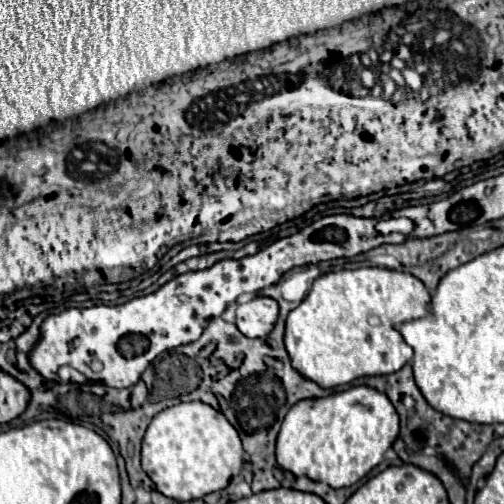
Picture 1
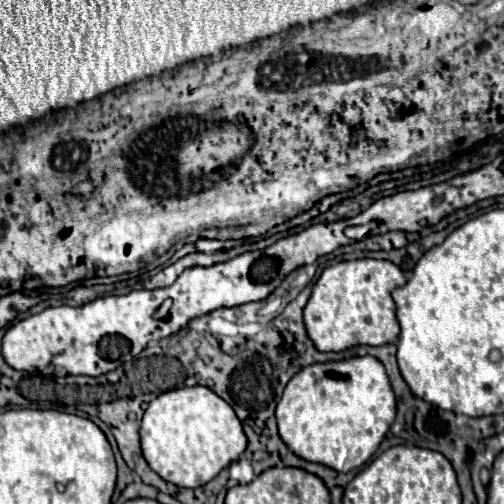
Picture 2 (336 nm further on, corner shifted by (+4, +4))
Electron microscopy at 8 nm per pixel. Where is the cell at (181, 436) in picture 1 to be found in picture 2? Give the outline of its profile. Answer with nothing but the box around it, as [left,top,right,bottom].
[140,386,246,488]

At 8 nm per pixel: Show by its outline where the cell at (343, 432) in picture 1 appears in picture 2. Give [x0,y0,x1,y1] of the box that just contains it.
[276,356,396,472]

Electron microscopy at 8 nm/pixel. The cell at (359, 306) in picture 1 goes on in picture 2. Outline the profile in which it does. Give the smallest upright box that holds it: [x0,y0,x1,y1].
[304,258,406,352]

